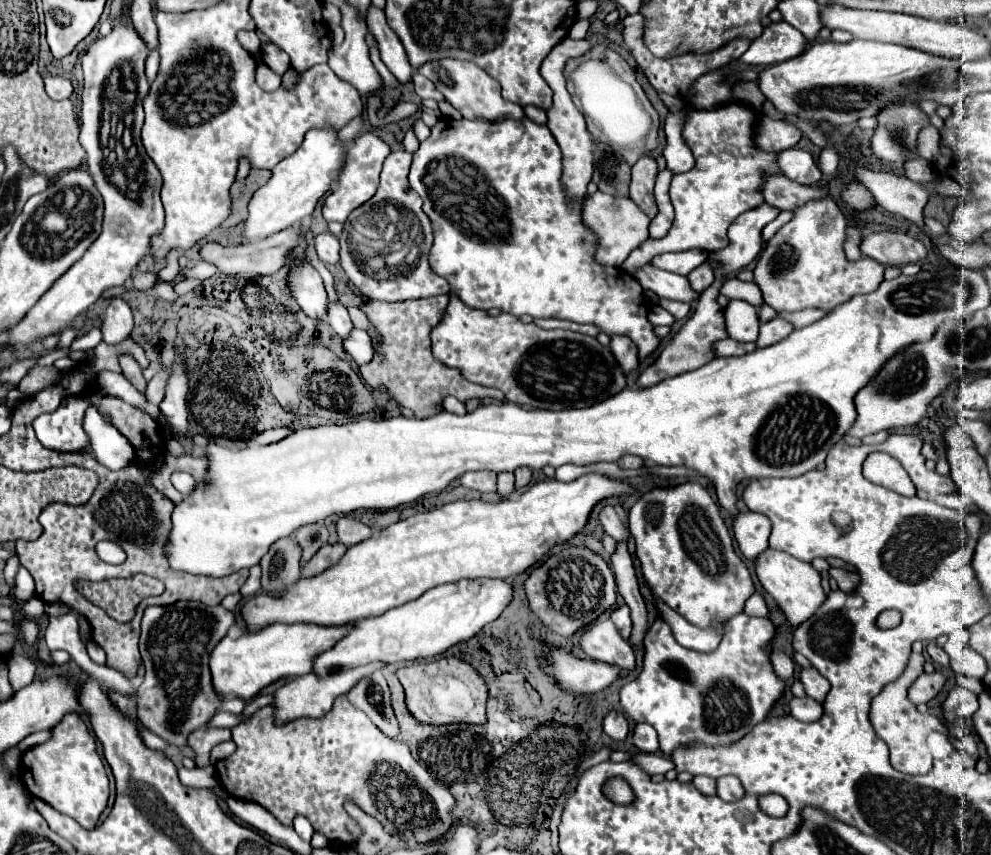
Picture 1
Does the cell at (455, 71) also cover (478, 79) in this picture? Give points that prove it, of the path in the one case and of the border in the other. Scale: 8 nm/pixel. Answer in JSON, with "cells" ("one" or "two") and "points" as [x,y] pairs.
{"cells":"one","points":[[467,72]]}

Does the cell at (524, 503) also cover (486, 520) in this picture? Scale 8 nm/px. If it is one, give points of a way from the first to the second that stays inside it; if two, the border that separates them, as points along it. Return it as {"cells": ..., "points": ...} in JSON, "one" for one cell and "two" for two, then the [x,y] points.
{"cells":"one","points":[[505,511]]}

